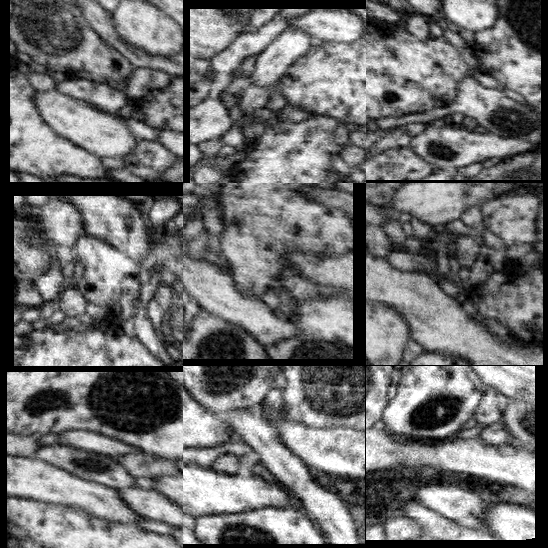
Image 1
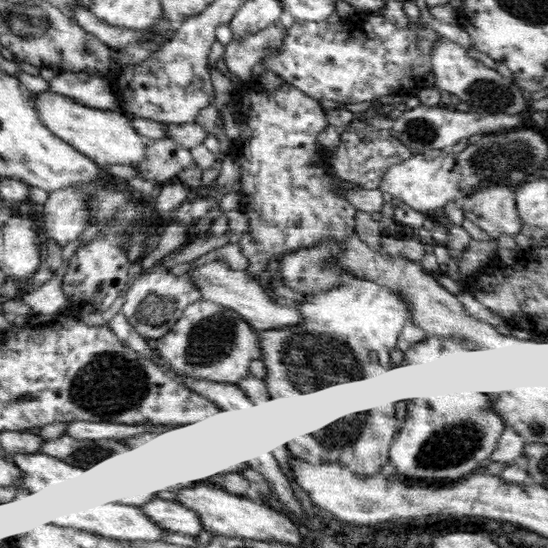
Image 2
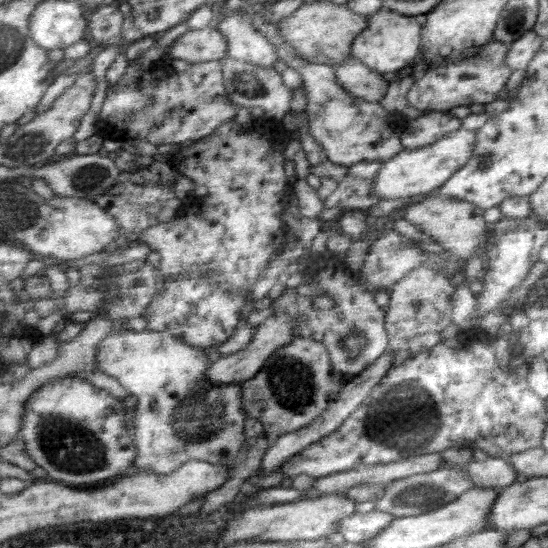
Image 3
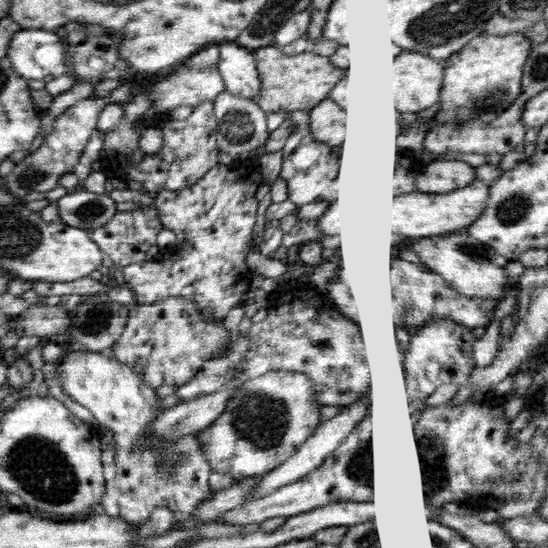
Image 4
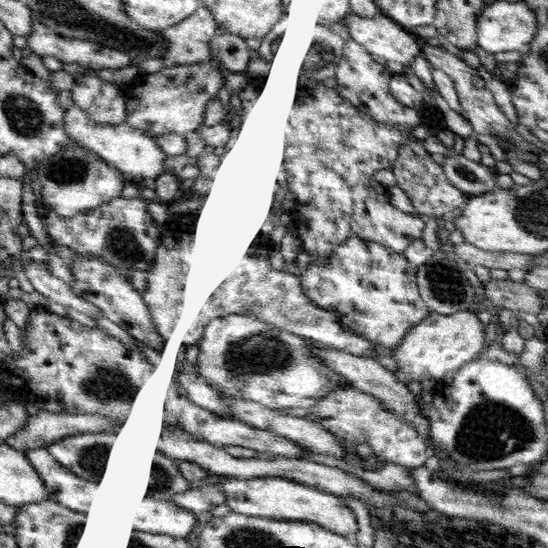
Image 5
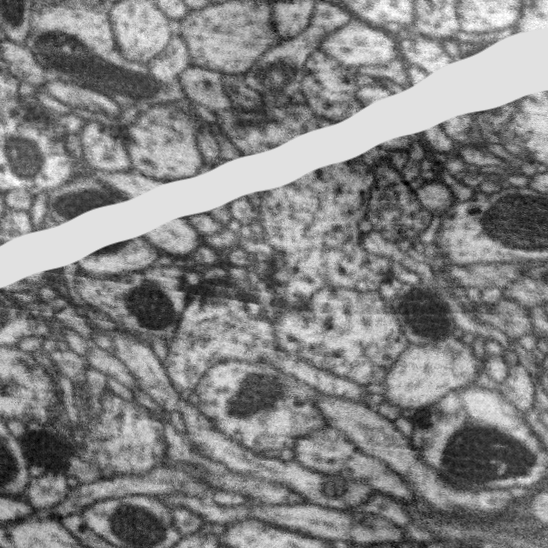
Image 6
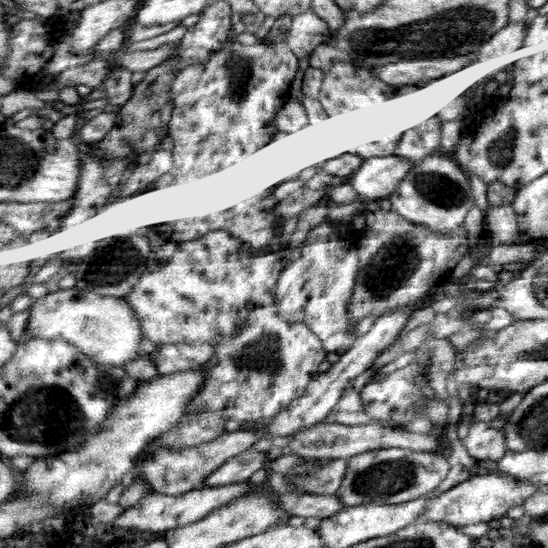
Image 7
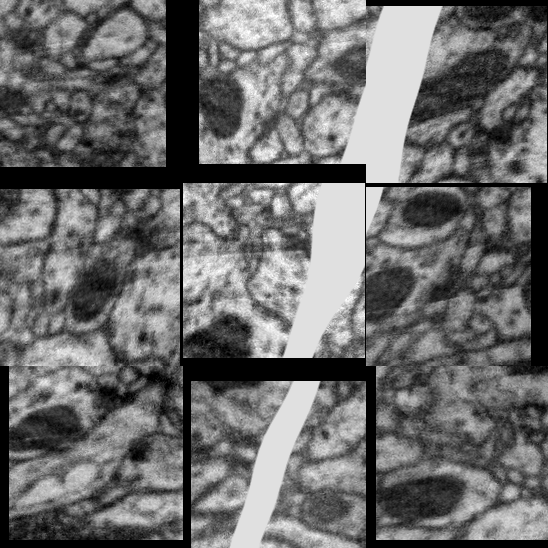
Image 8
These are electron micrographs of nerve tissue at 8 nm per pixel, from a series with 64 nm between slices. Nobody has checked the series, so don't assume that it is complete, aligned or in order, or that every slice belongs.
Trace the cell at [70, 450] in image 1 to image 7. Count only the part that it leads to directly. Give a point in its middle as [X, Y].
[383, 476]

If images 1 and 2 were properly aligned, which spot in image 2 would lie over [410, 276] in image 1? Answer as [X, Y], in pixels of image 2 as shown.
[394, 261]

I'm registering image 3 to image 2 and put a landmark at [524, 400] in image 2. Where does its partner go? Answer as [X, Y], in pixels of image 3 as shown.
[9, 407]

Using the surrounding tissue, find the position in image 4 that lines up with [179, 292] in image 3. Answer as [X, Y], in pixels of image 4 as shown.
[151, 328]

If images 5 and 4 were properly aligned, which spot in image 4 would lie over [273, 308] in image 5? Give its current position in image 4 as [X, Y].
[249, 360]

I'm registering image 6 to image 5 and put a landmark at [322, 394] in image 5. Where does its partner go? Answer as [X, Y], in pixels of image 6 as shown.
[294, 432]

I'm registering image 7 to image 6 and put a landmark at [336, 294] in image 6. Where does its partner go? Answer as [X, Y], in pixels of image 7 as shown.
[213, 242]

